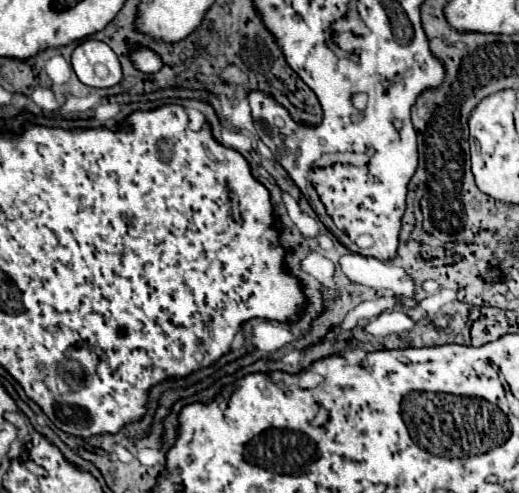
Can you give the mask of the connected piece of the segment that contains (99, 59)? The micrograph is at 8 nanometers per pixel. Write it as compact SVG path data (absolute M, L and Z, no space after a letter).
M88 38L79 43L71 63L79 81L89 87L113 87L121 81L119 59L103 41Z

